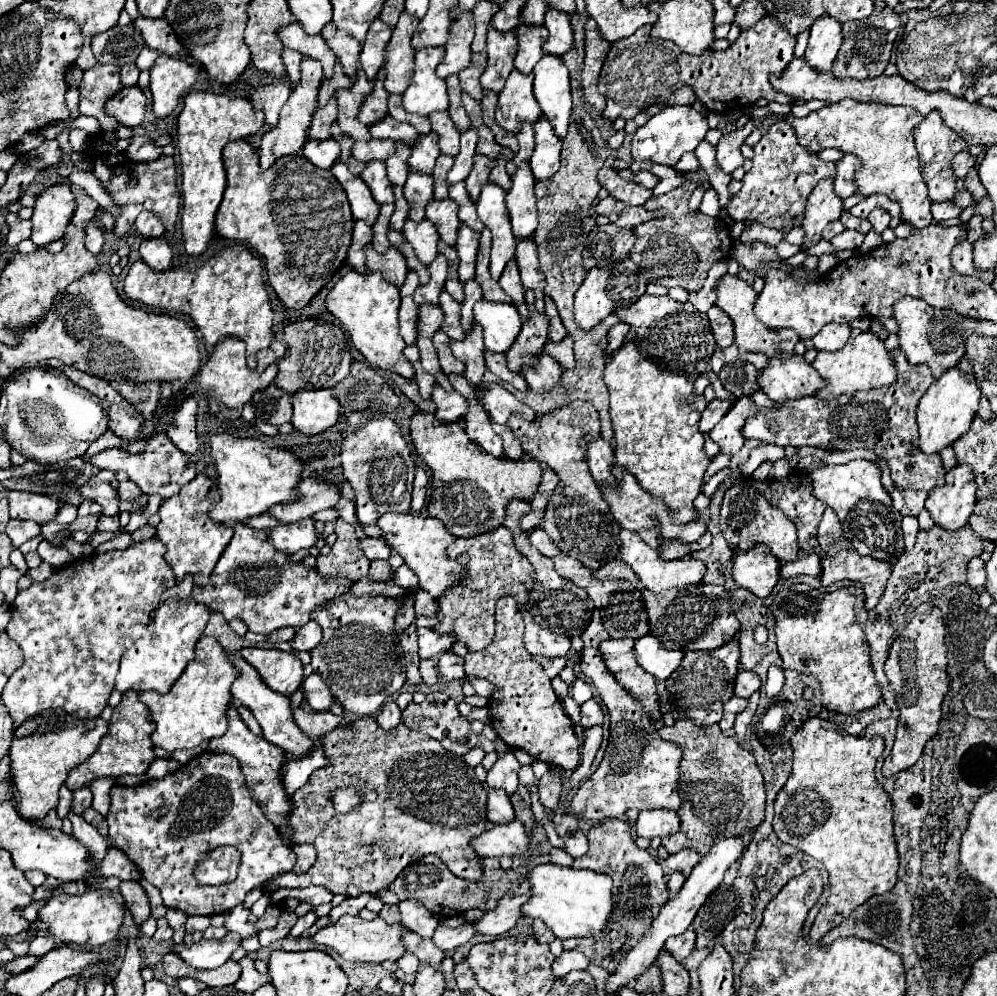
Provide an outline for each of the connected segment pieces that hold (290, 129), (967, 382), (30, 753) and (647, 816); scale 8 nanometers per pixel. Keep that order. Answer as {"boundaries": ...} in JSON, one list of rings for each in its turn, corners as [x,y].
{"boundaries":[[[[303,58],[299,70],[301,70],[301,80],[293,86],[291,98],[281,108],[281,116],[279,116],[277,126],[273,126],[269,132],[265,132],[261,136],[261,146],[257,150],[259,160],[261,160],[261,168],[269,168],[281,156],[299,154],[301,146],[307,140],[307,128],[309,128],[309,122],[311,122],[311,114],[317,108],[317,90],[319,90],[319,84],[323,80],[323,70],[321,70],[321,64],[313,58]]],[[[959,368],[945,370],[941,378],[937,378],[929,390],[923,394],[917,406],[917,424],[919,424],[919,446],[925,454],[935,454],[945,446],[953,444],[959,436],[963,436],[971,428],[971,420],[975,418],[979,406],[981,392],[977,388],[977,380],[973,374],[961,372]]],[[[43,710],[41,714],[25,720],[13,732],[11,758],[11,788],[17,802],[17,814],[29,822],[45,818],[45,814],[57,806],[59,786],[65,782],[67,772],[85,762],[97,750],[101,736],[107,732],[107,722],[101,718],[77,718],[65,710]]],[[[641,810],[635,822],[635,832],[641,838],[663,838],[679,830],[679,816],[673,810]]]]}

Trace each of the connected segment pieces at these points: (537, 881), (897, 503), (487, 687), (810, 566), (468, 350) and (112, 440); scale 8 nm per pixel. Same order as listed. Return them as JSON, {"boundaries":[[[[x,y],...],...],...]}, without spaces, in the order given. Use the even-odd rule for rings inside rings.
{"boundaries":[[[[539,864],[529,870],[527,882],[531,884],[531,896],[523,906],[523,914],[539,918],[561,940],[583,938],[601,934],[611,914],[611,878],[605,874],[575,870],[557,864]]],[[[895,488],[891,492],[891,498],[893,498],[893,506],[903,516],[917,516],[925,508],[927,492],[915,492],[915,490],[899,490],[899,488]]],[[[469,678],[469,682],[471,682],[471,686],[475,688],[475,692],[477,692],[479,696],[489,698],[489,694],[493,694],[493,684],[491,684],[491,682],[487,682],[487,680],[483,680],[483,678]]],[[[799,552],[797,560],[781,564],[781,576],[783,578],[791,578],[791,576],[799,576],[799,574],[809,574],[809,576],[817,576],[819,574],[819,566],[817,566],[817,556],[815,554]]],[[[473,324],[473,328],[467,332],[463,340],[451,340],[449,342],[455,358],[459,358],[465,364],[465,378],[473,384],[479,386],[483,382],[483,372],[485,372],[485,360],[483,360],[483,330],[479,324]]],[[[107,430],[105,434],[101,434],[101,436],[89,446],[89,450],[87,450],[83,456],[89,458],[89,454],[95,454],[95,452],[101,452],[101,450],[107,450],[107,448],[119,448],[121,444],[123,444],[123,440],[117,438],[111,430]]]]}

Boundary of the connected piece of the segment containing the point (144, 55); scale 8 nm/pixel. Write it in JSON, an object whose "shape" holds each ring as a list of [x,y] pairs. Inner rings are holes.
{"shape":[[[143,48],[141,50],[141,54],[139,54],[139,58],[135,60],[135,64],[137,64],[137,68],[143,72],[143,70],[149,70],[151,66],[153,66],[153,62],[155,62],[155,58],[159,56],[159,52],[157,50],[151,50],[151,48]]]}

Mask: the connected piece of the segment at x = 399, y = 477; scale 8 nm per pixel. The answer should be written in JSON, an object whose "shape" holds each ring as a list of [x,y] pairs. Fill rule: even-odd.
{"shape":[[[369,420],[341,442],[341,468],[355,490],[357,520],[375,524],[385,512],[409,512],[415,462],[401,428],[393,420]]]}

